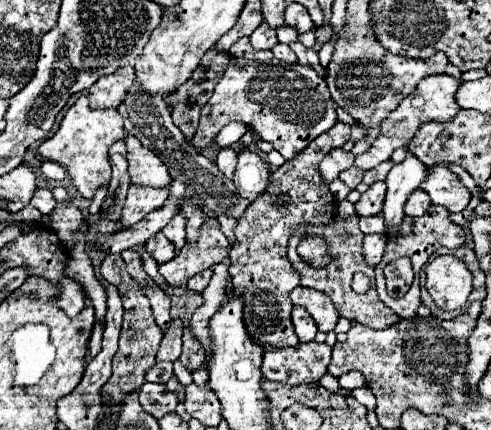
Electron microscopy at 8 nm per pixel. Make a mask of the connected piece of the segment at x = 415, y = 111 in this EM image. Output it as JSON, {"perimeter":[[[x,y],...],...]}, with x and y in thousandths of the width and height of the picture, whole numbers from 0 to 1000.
{"perimeter":[[[886,174],[886,179],[862,184],[853,193],[853,202],[845,207],[845,216],[829,221],[829,230],[821,230],[813,240],[813,249],[780,281],[772,319],[760,328],[760,337],[756,337],[756,347],[747,356],[723,365],[723,384],[735,388],[739,398],[760,393],[772,379],[788,374],[809,342],[825,342],[841,323],[841,314],[845,314],[845,305],[853,300],[857,286],[870,286],[870,281],[890,281],[890,286],[919,281],[935,263],[935,244],[931,244],[931,230],[927,230],[931,207],[935,207],[935,188],[914,179],[914,174]]]}

